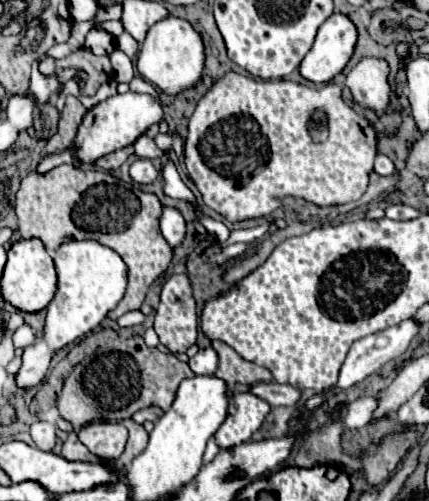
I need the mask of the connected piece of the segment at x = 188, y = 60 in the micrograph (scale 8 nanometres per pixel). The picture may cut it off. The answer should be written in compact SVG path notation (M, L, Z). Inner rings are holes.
M174 16L156 22L148 30L148 36L136 56L136 68L140 76L152 82L156 88L160 88L162 94L168 96L178 96L200 84L204 66L206 66L204 40L200 40L200 34L192 28L192 24L188 24L188 20Z

